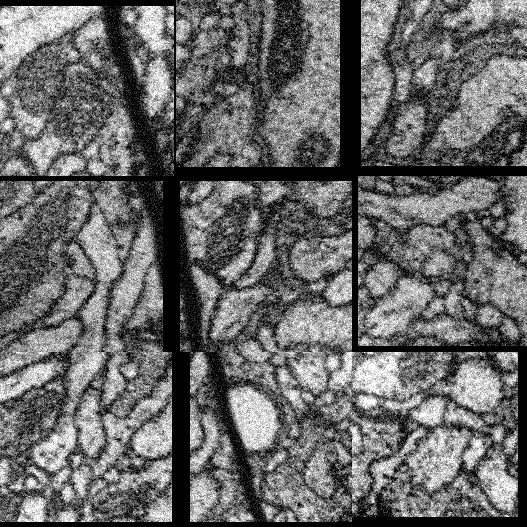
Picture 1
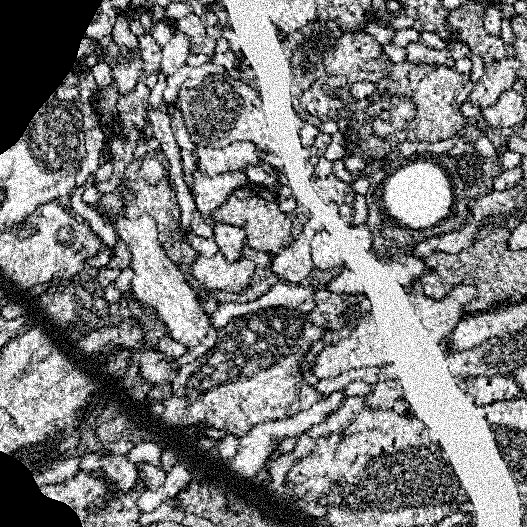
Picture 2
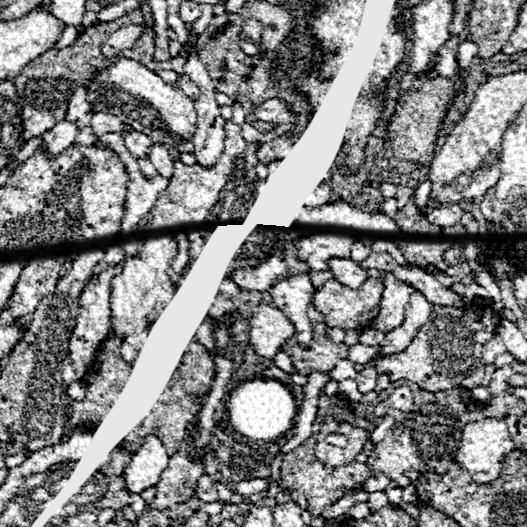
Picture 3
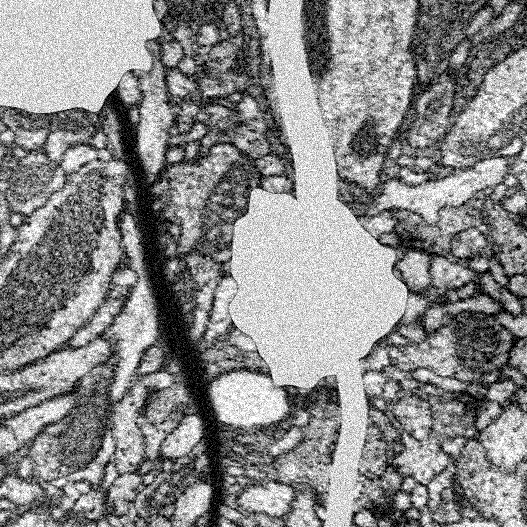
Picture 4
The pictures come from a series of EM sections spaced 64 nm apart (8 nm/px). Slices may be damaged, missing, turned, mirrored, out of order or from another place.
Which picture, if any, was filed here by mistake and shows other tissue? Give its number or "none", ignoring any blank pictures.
none

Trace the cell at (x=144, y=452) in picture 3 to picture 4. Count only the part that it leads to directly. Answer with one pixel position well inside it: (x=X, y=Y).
(x=182, y=440)

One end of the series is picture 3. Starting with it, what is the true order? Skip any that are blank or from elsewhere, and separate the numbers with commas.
3, 2, 4, 1

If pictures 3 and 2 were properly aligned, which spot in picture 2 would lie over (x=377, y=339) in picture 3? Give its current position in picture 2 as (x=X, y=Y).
(x=265, y=173)

